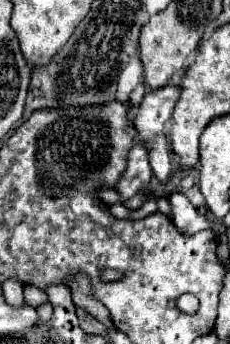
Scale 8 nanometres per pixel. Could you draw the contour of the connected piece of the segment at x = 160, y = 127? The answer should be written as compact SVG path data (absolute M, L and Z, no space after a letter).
M168 85L152 93L146 93L132 119L136 139L140 145L148 149L150 167L162 183L166 183L172 173L166 129L168 129L168 119L172 117L174 105L178 101L178 95L180 91L176 85Z

